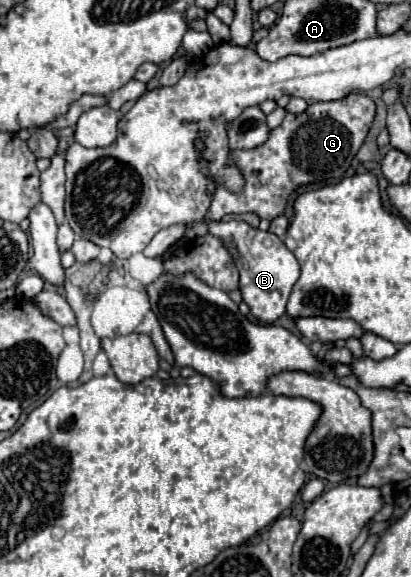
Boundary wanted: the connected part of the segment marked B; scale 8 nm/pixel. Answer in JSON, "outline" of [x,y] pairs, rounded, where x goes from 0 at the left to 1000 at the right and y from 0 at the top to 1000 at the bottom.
{"outline":[[[506,381],[506,399],[521,409],[535,409],[574,447],[584,471],[584,506],[594,523],[608,530],[613,544],[637,558],[672,558],[696,541],[696,523],[715,489],[730,478],[730,458],[720,444],[691,426],[691,419],[662,406],[637,402],[633,395],[613,395],[599,385],[560,381],[560,385],[521,385]]]}

